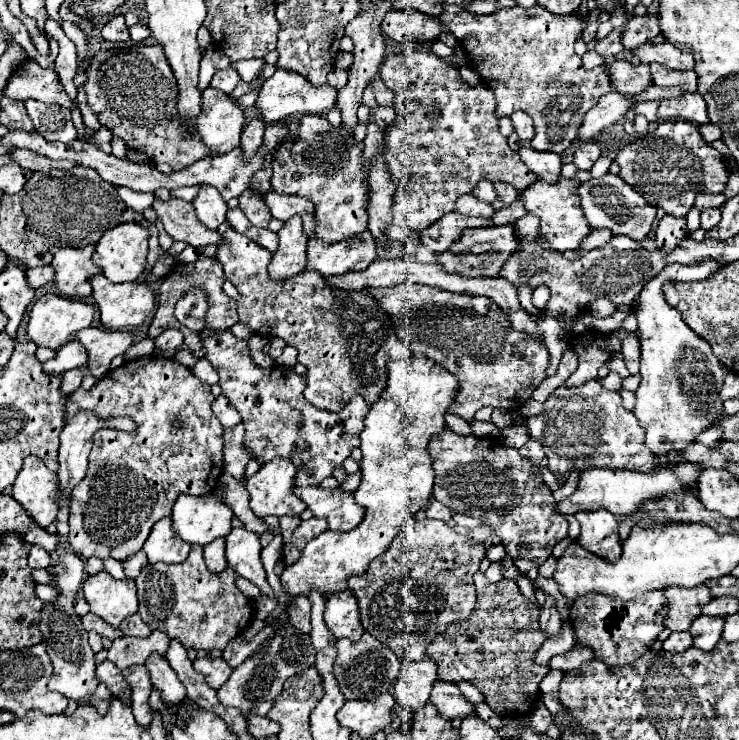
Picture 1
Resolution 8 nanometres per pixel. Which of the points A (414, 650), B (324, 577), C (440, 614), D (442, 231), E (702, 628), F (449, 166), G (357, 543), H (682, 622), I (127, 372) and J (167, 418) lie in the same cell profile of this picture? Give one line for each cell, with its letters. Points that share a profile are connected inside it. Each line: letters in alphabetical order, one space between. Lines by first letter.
A C
B G
D
E
F
H
I J

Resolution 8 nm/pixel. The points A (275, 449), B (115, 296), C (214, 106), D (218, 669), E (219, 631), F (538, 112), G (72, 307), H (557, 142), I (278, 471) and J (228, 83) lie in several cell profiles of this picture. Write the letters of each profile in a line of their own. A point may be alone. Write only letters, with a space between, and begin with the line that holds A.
A
B
C
D
E
F H
G
I
J

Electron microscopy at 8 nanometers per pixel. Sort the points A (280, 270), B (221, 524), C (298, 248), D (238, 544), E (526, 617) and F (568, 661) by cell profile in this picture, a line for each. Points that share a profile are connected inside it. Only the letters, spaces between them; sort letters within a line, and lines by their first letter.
A C
B
D
E
F

